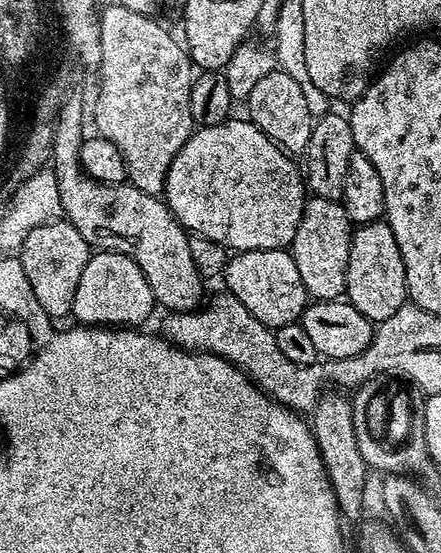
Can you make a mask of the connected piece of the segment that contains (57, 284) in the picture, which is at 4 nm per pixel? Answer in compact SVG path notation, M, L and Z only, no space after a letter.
M58 219L43 223L23 239L19 250L19 260L23 263L23 271L27 275L27 283L31 291L35 291L35 299L39 307L51 319L68 318L73 312L75 291L79 288L79 278L83 276L83 267L87 267L87 259L91 255L91 247L75 231L69 221Z

